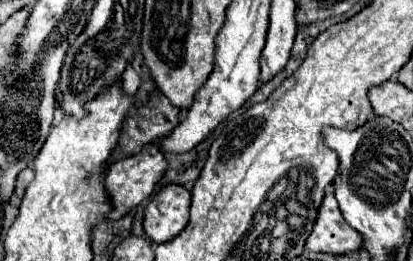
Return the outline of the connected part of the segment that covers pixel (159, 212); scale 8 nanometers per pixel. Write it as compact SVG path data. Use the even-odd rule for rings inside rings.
M164 186L144 210L144 236L152 244L172 240L188 222L190 192L182 186Z

